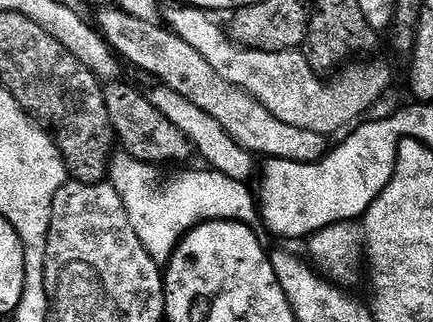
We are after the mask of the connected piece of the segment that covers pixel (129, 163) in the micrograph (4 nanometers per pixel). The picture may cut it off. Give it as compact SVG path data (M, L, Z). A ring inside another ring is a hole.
M120 152L113 155L108 171L109 181L116 188L116 192L120 192L120 200L124 200L124 208L132 220L136 236L140 236L140 244L144 244L146 251L159 264L169 263L179 242L203 222L243 222L245 226L252 227L259 225L260 206L255 195L254 198L250 195L251 187L242 182L232 181L227 174L219 174L217 170L203 169L186 170L175 178L165 178L164 175L154 171L157 169L152 168L151 163L141 162L130 153Z

